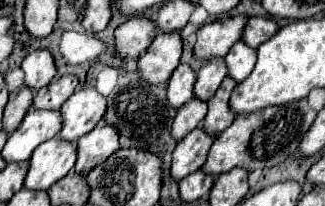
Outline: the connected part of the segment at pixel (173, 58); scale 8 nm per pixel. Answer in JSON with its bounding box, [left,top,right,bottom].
[137,34,181,84]

